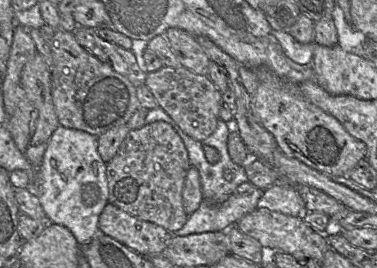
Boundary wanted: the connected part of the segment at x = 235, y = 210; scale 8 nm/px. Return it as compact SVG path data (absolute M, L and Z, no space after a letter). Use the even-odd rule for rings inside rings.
M255 188L250 194L232 194L226 201L214 204L203 199L200 207L189 215L185 225L172 232L173 236L186 236L204 232L227 231L246 214L257 208L264 190Z

